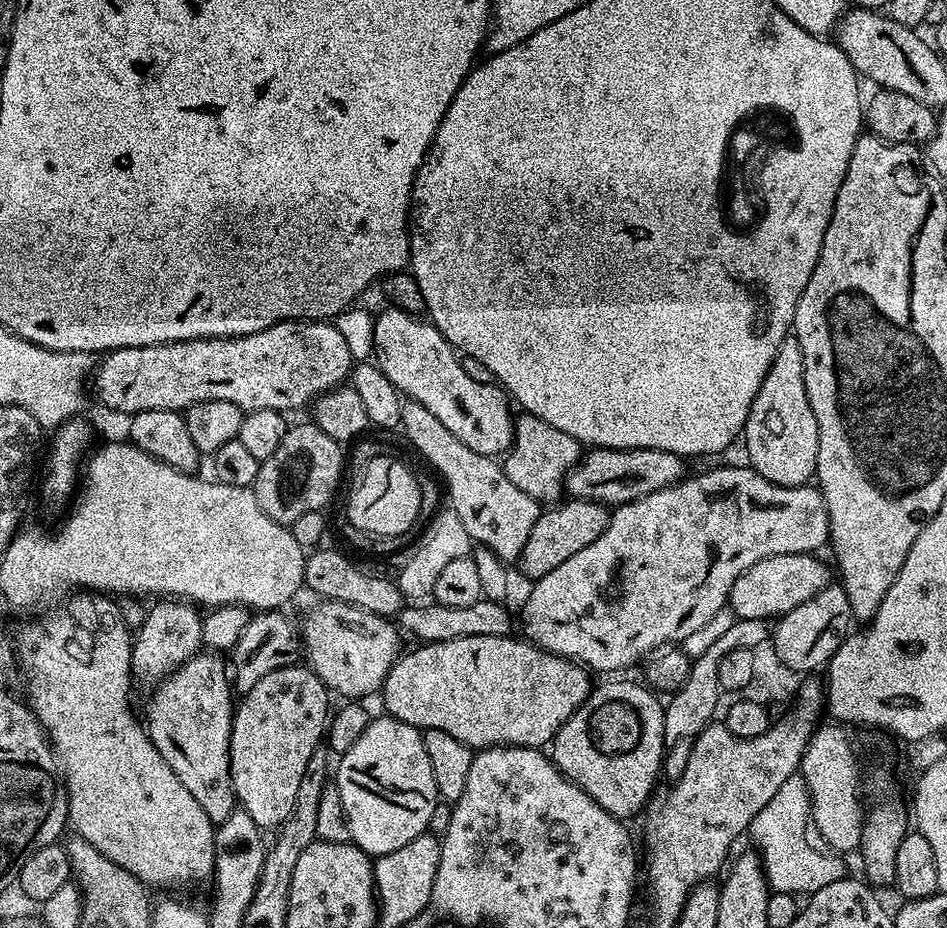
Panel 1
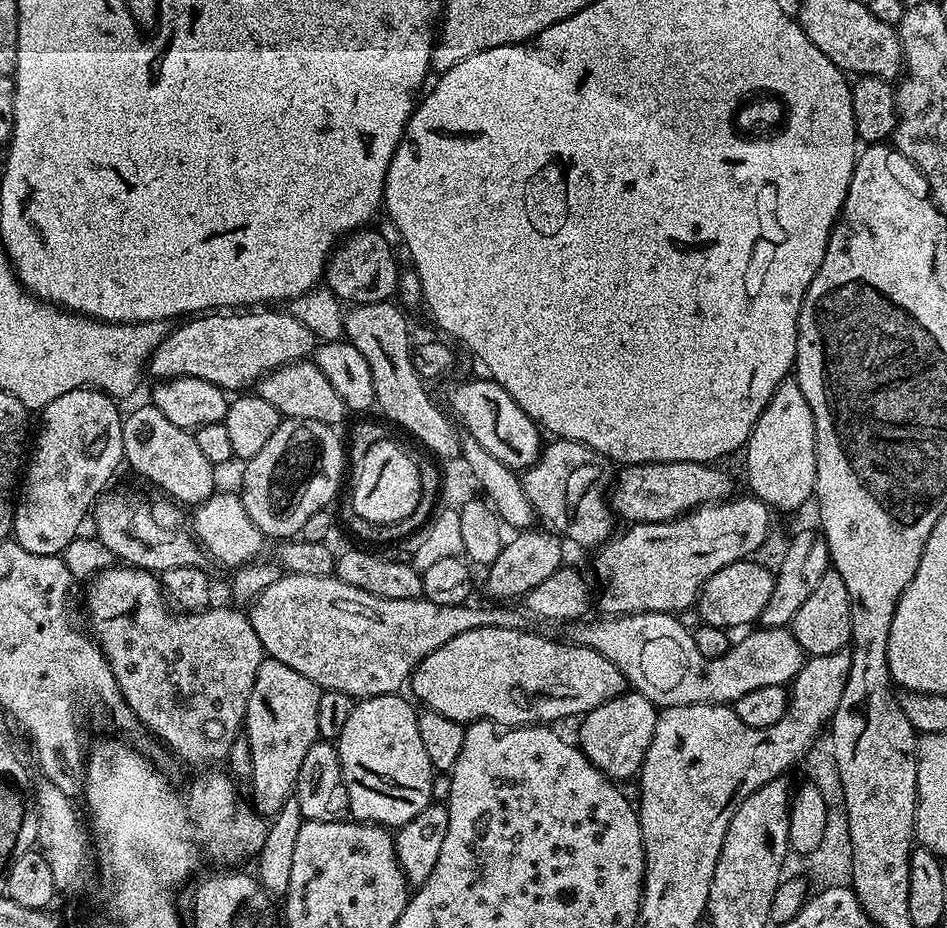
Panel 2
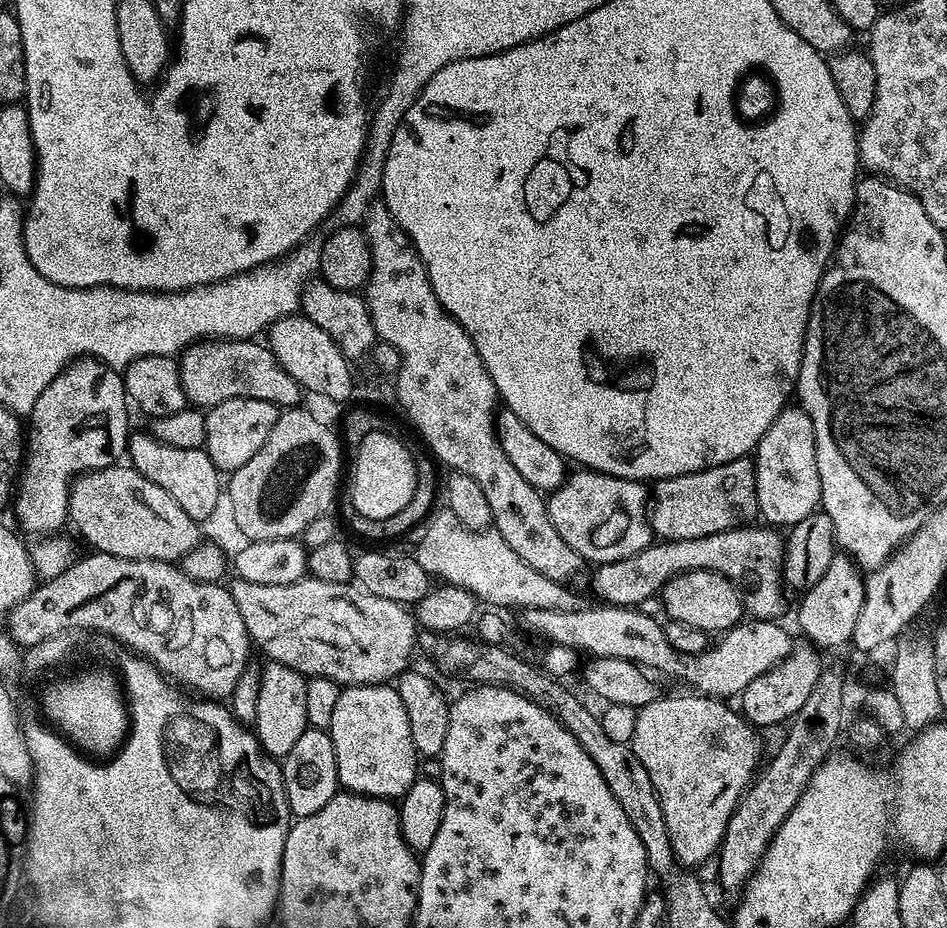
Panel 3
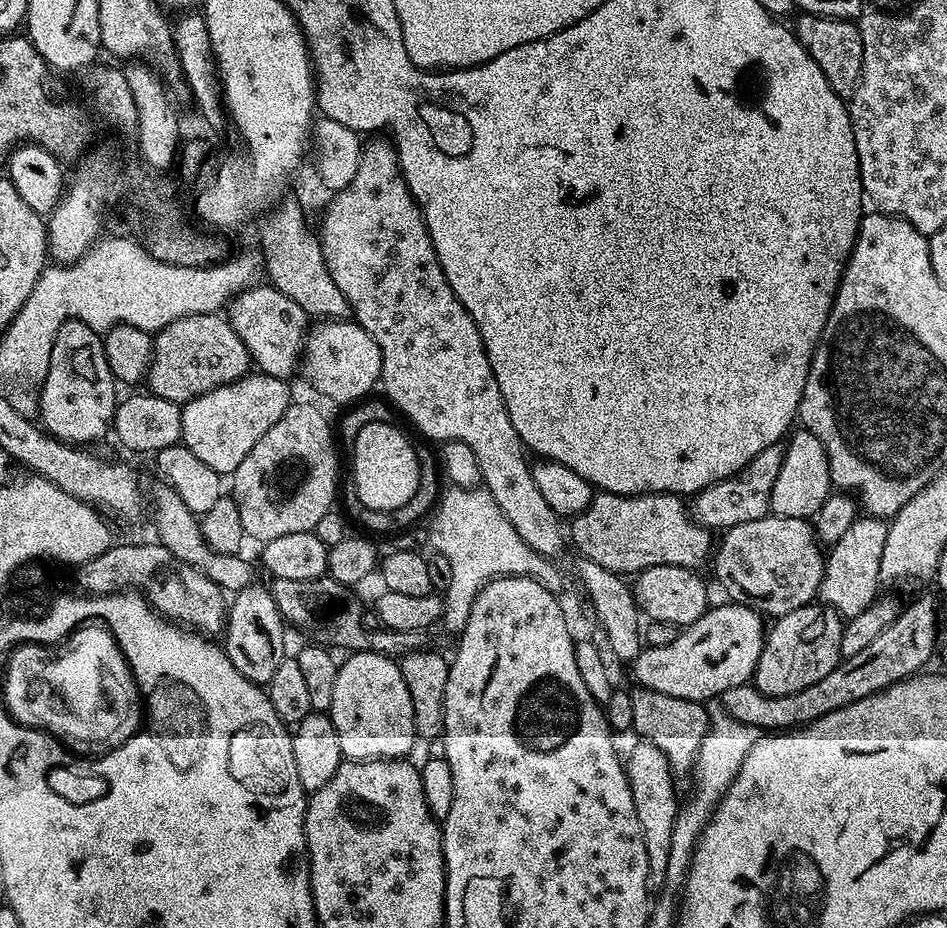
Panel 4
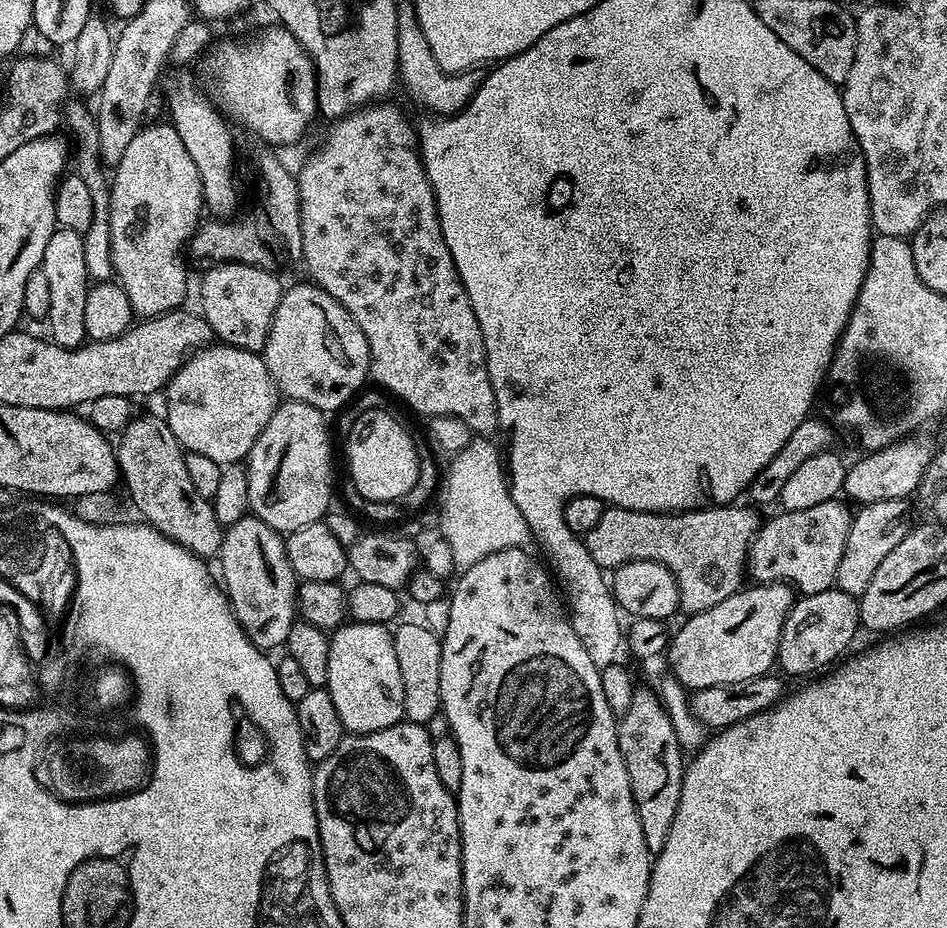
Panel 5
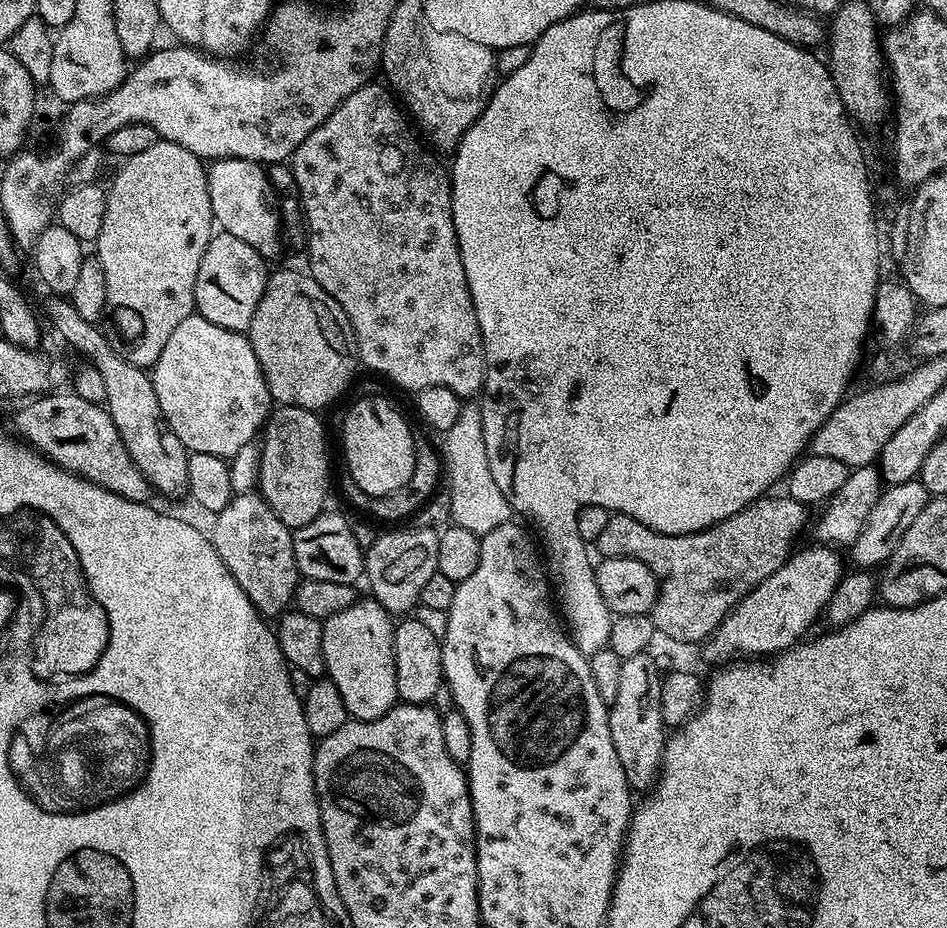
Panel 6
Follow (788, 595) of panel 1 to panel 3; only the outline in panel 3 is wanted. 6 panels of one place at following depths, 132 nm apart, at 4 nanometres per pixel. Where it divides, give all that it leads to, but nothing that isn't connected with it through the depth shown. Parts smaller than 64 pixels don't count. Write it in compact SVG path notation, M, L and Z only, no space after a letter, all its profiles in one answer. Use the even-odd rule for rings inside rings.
M690 570L673 576L664 585L663 596L665 612L663 615L667 619L698 626L698 630L709 634L727 632L729 628L741 623L746 612L744 598L739 587L729 582L722 574L710 570Z

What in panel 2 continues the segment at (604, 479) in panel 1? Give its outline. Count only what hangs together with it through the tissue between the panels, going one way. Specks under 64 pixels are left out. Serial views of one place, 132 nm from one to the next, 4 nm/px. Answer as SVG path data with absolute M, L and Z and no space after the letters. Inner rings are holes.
M658 462L657 464L629 464L621 467L614 476L614 512L617 517L620 516L629 525L633 524L649 524L650 522L666 522L667 520L673 520L679 516L683 516L685 512L692 512L695 508L701 508L703 504L711 504L718 500L729 499L733 495L732 492L732 480L724 472L719 472L719 467L712 464L699 464L698 462Z

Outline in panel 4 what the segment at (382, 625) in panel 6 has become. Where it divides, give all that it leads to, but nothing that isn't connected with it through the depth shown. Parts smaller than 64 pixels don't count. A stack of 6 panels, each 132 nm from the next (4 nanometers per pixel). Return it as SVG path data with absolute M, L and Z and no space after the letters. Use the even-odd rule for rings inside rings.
M353 652L347 659L340 664L338 678L334 678L334 702L330 709L342 754L349 760L394 760L407 757L408 751L418 744L418 737L414 726L414 702L410 702L410 690L406 690L406 678L402 678L399 663L393 657L377 652Z

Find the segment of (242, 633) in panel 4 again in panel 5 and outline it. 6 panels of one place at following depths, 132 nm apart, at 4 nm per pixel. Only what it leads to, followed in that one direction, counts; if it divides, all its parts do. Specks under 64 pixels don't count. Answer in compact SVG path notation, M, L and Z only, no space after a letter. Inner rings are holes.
M254 515L244 516L225 529L218 563L232 613L251 643L267 652L285 645L296 622L298 577L290 566L281 533Z

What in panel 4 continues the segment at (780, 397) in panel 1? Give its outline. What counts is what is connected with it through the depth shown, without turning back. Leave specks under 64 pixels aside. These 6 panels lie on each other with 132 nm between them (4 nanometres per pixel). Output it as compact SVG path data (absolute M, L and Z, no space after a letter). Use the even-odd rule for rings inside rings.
M806 430L799 431L793 431L784 444L782 468L778 470L778 478L774 478L774 490L770 494L770 512L771 515L782 518L808 520L815 517L822 502L826 502L826 498L833 491L834 485L824 444L814 438L814 434Z

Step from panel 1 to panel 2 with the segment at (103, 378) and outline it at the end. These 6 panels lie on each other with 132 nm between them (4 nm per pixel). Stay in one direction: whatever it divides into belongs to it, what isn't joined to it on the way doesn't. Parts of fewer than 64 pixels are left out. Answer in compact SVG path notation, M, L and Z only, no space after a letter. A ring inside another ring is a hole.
M236 310L231 314L200 314L195 318L188 318L177 332L169 331L156 349L156 353L148 359L147 375L156 376L157 381L173 380L179 376L202 378L214 386L225 390L248 390L253 387L267 372L273 372L284 364L294 364L313 355L318 341L298 318L294 318L291 311L268 312L272 310Z

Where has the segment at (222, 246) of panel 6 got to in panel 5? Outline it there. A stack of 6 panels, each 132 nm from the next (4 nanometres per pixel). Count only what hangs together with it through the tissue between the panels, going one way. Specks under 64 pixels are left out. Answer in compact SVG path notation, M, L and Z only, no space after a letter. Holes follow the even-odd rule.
M237 263L214 264L205 272L200 280L199 311L212 328L213 337L235 348L263 353L282 291L277 273Z

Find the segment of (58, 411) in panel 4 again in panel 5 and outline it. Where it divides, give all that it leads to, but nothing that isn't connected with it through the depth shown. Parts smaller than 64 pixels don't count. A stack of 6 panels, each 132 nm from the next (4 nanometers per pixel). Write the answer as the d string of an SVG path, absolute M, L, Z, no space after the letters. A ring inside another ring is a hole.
M57 227L54 234L50 234L50 242L46 246L46 254L42 254L39 271L44 272L44 288L48 291L48 332L53 344L63 348L78 348L85 343L85 314L86 294L90 287L88 267L85 264L85 244L83 235L74 230Z

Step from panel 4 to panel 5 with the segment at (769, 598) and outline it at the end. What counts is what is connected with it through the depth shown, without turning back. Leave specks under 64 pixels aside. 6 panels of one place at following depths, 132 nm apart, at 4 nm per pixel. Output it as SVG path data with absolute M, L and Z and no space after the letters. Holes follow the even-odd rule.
M837 498L806 510L780 510L777 516L769 520L767 517L748 548L747 575L762 584L790 584L805 596L833 587L854 515L853 509L847 506L843 499Z

